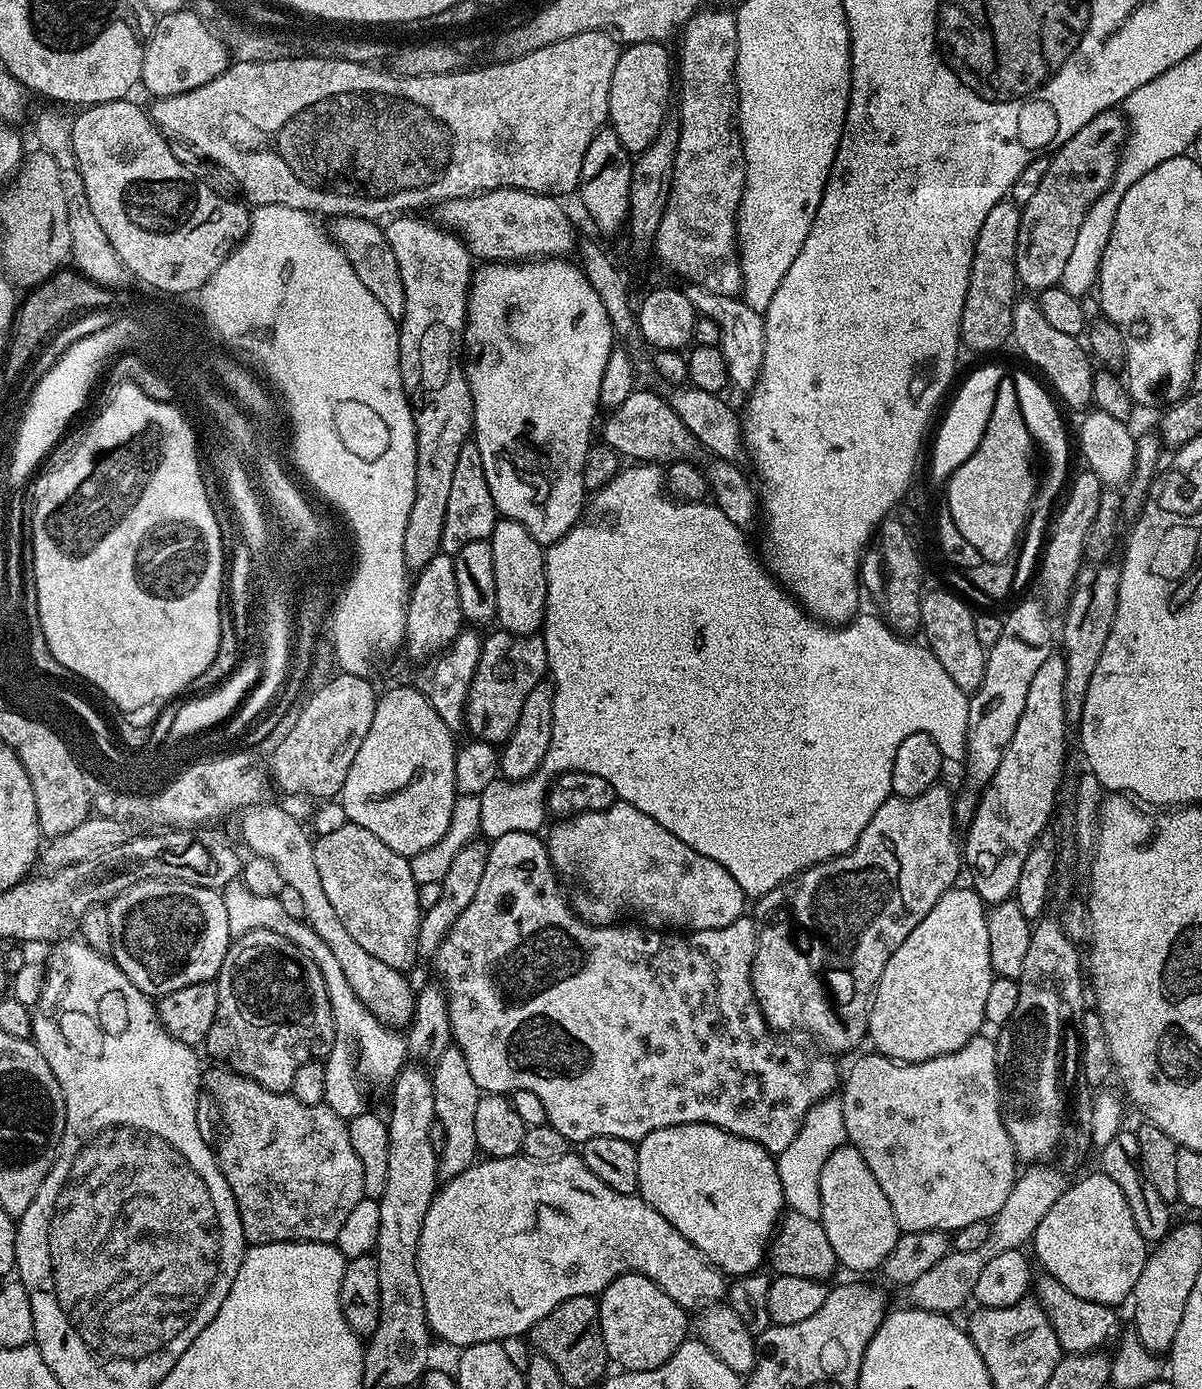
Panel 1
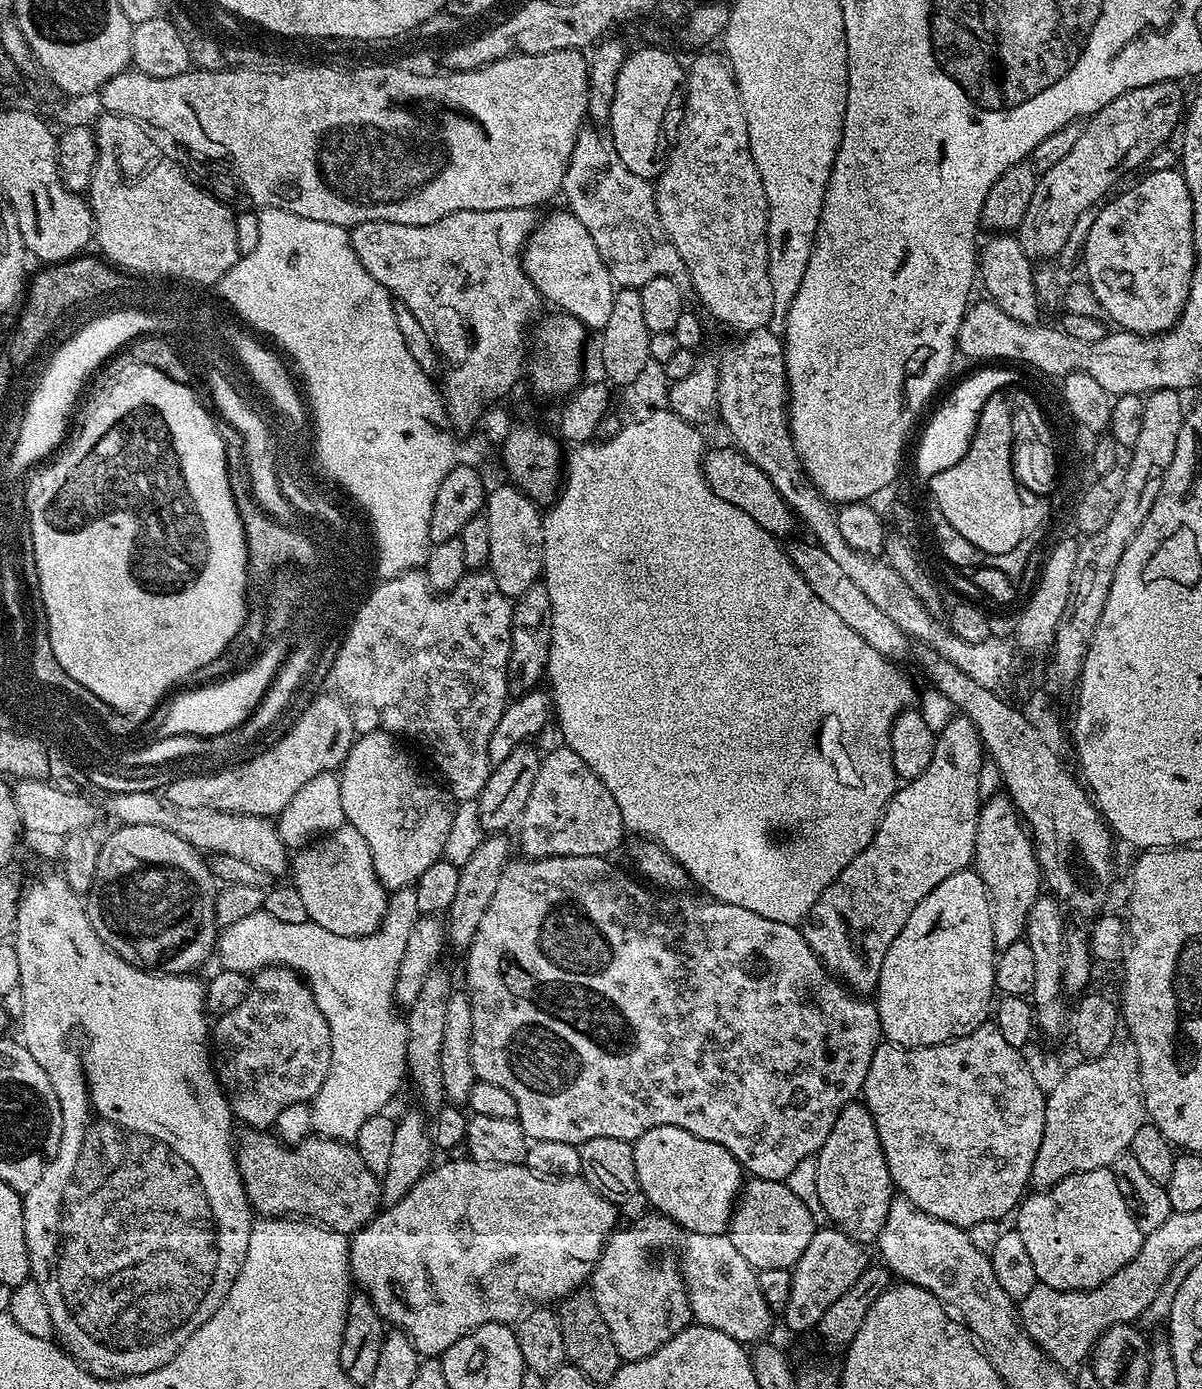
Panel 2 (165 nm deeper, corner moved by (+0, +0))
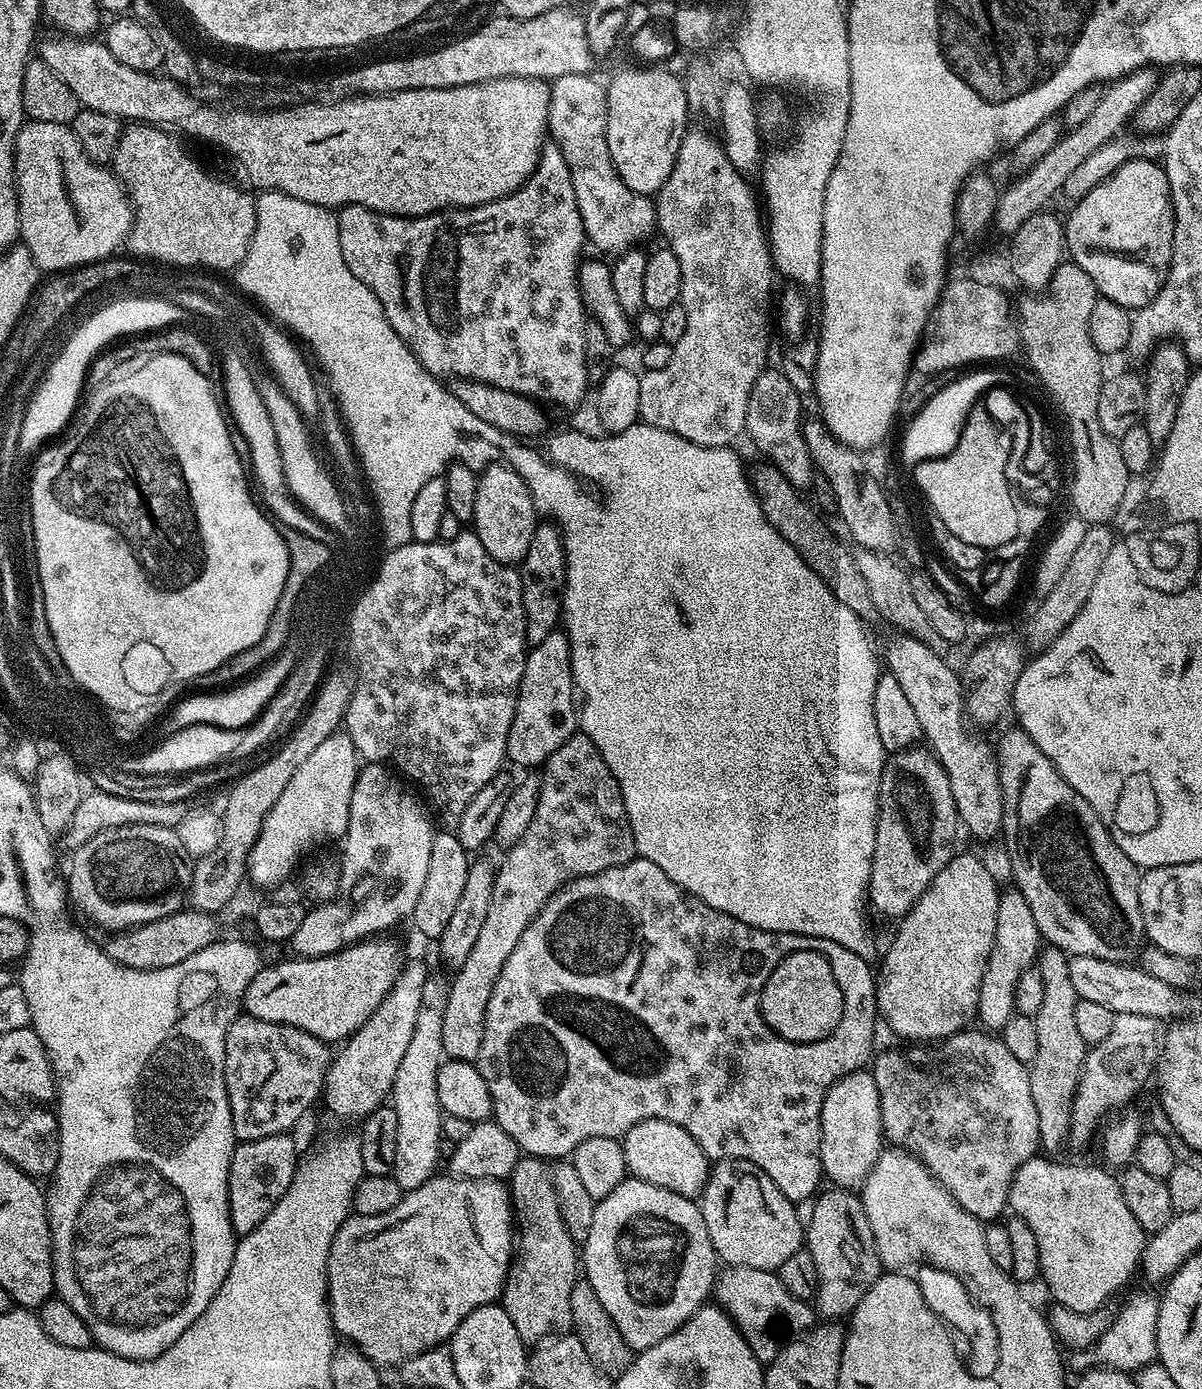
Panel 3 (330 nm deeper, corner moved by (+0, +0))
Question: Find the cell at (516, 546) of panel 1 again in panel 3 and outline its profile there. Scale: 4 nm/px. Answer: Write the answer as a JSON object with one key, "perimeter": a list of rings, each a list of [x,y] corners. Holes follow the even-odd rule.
{"perimeter":[[[489,464],[479,473],[480,481],[474,498],[474,518],[471,527],[478,542],[486,546],[486,554],[503,564],[519,565],[538,523],[538,513],[528,484],[507,464]]]}

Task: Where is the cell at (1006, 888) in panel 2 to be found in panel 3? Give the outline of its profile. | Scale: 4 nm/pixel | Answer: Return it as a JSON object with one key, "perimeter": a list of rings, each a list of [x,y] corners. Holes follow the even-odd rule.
{"perimeter":[[[1019,890],[1001,891],[998,902],[998,922],[994,926],[994,942],[986,970],[982,974],[982,986],[978,990],[976,1015],[985,1029],[999,1030],[1006,1026],[1016,1007],[1014,1006],[1014,986],[1022,978],[1022,970],[1033,967],[1042,951],[1042,941],[1038,922],[1034,922],[1034,913]]]}

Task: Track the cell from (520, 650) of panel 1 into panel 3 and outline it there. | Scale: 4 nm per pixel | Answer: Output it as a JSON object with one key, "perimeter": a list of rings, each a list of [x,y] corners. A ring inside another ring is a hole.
{"perimeter":[[[551,522],[537,523],[534,538],[530,538],[530,550],[518,565],[522,582],[522,610],[526,618],[526,638],[529,645],[543,640],[557,631],[564,611],[564,583],[566,582],[566,554],[564,538],[559,528]]]}

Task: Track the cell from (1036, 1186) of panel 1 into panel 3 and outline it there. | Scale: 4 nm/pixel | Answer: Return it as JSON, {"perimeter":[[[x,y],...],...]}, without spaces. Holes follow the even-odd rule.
{"perimeter":[[[1146,1014],[1116,1015],[1110,1035],[1087,1049],[1084,1071],[1080,1073],[1076,1097],[1072,1103],[1068,1138],[1073,1145],[1088,1144],[1091,1140],[1093,1143],[1094,1137],[1101,1131],[1102,1121],[1109,1115],[1108,1108],[1120,1110],[1131,1105],[1128,1103],[1135,1098],[1136,1091],[1150,1080],[1160,1058],[1160,1028],[1157,1020]]]}

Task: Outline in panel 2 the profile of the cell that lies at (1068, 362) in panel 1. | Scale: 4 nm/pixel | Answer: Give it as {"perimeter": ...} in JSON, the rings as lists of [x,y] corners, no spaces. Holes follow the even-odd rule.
{"perimeter":[[[992,234],[987,237],[989,240],[979,245],[978,248],[978,280],[986,291],[987,299],[993,304],[997,304],[1002,310],[1002,314],[1010,314],[1010,318],[1014,318],[1023,324],[1035,324],[1041,319],[1040,310],[1042,311],[1042,303],[1039,294],[1035,288],[1035,271],[1034,262],[1022,250],[1019,239],[1012,234]]]}

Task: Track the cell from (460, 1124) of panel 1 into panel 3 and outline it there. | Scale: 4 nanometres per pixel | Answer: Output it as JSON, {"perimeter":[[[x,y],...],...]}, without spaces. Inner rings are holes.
{"perimeter":[[[579,730],[573,732],[572,736],[566,738],[566,742],[562,742],[562,746],[558,746],[558,750],[554,750],[554,754],[550,754],[548,761],[543,764],[542,775],[540,777],[540,801],[538,802],[538,810],[534,810],[534,818],[530,821],[530,826],[526,826],[526,834],[522,834],[522,838],[518,838],[518,842],[514,847],[507,849],[507,851],[503,853],[503,856],[504,861],[499,861],[496,869],[494,890],[490,898],[490,910],[486,913],[482,930],[478,933],[478,939],[474,941],[474,947],[470,949],[470,955],[467,956],[466,962],[462,962],[462,966],[455,969],[453,976],[456,977],[451,977],[448,985],[446,1012],[442,1017],[442,1050],[444,1051],[445,1057],[449,1060],[471,1060],[475,1062],[478,1058],[478,1050],[482,1050],[484,1023],[486,1022],[486,1006],[490,1002],[490,994],[494,990],[494,982],[498,982],[498,974],[502,970],[506,958],[510,958],[510,950],[514,950],[514,946],[518,946],[518,938],[522,938],[526,926],[530,926],[530,922],[542,910],[545,902],[547,902],[560,887],[568,883],[569,880],[576,880],[580,876],[593,876],[607,868],[622,866],[626,862],[633,860],[636,856],[634,834],[630,830],[630,822],[626,814],[626,806],[622,802],[622,794],[620,793],[618,782],[614,778],[614,774],[610,774],[610,766],[606,766],[602,754],[598,754],[598,746],[594,746],[594,742],[590,742],[590,738],[585,736],[583,732]]]}

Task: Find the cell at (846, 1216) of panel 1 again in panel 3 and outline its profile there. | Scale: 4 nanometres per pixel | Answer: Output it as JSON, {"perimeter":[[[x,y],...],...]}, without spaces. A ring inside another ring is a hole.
{"perimeter":[[[859,1070],[847,1073],[841,1080],[834,1082],[822,1102],[822,1118],[820,1119],[820,1161],[824,1167],[823,1175],[828,1176],[833,1185],[849,1190],[863,1189],[870,1170],[874,1170],[874,1162],[878,1160],[886,1147],[884,1127],[882,1126],[882,1102],[878,1098],[878,1086],[874,1082],[871,1071]]]}

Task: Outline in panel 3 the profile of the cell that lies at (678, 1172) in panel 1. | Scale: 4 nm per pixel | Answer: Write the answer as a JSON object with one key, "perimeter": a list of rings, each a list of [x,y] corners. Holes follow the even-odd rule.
{"perimeter":[[[647,1120],[638,1122],[622,1138],[626,1166],[635,1179],[645,1180],[654,1186],[662,1186],[666,1190],[674,1190],[674,1194],[699,1197],[704,1191],[704,1183],[708,1180],[710,1161],[708,1156],[694,1142],[682,1126],[674,1126],[674,1122],[665,1120]]]}

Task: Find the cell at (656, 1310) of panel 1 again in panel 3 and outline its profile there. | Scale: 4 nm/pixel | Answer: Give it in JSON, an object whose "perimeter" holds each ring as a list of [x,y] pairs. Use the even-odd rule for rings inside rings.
{"perimeter":[[[625,1178],[618,1186],[614,1186],[614,1190],[610,1190],[610,1194],[606,1194],[606,1198],[596,1201],[594,1218],[590,1222],[590,1234],[582,1242],[582,1272],[590,1282],[590,1286],[594,1286],[594,1294],[598,1294],[606,1314],[610,1314],[610,1322],[614,1322],[614,1326],[618,1326],[618,1334],[622,1334],[622,1338],[626,1338],[633,1353],[639,1354],[650,1346],[658,1346],[658,1342],[662,1342],[662,1338],[677,1332],[696,1311],[705,1307],[707,1300],[704,1299],[707,1296],[709,1299],[714,1292],[718,1275],[718,1261],[714,1246],[710,1242],[710,1233],[706,1230],[706,1222],[700,1213],[700,1205],[693,1197],[674,1194],[674,1190],[654,1186],[645,1180]]]}

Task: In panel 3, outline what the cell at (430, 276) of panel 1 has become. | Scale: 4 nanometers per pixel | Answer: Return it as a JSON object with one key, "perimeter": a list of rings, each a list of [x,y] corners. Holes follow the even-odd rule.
{"perimeter":[[[551,142],[545,143],[541,153],[538,166],[534,170],[534,174],[530,174],[530,178],[516,192],[511,192],[509,196],[498,198],[489,204],[479,204],[477,208],[454,208],[443,212],[432,212],[429,216],[387,216],[385,212],[375,212],[369,208],[362,206],[354,206],[347,204],[346,207],[339,209],[336,221],[338,222],[338,242],[342,246],[342,258],[346,258],[346,266],[350,266],[350,270],[354,274],[354,278],[358,278],[366,287],[373,292],[378,298],[378,302],[382,306],[382,310],[386,314],[386,318],[390,322],[390,326],[398,334],[398,338],[402,338],[402,342],[408,344],[408,349],[413,352],[419,360],[431,362],[431,360],[445,360],[448,364],[456,364],[456,368],[461,377],[471,378],[473,380],[482,380],[485,384],[497,384],[499,388],[505,388],[511,392],[521,392],[524,396],[531,396],[537,401],[543,402],[545,405],[557,404],[560,408],[572,408],[584,396],[584,391],[590,388],[590,383],[586,372],[586,355],[585,355],[585,331],[584,323],[586,321],[586,309],[584,301],[580,299],[580,265],[582,263],[582,255],[580,251],[586,248],[586,237],[584,227],[582,226],[582,214],[578,214],[578,202],[574,198],[574,182],[570,182],[570,166],[566,166],[566,158],[562,158],[562,150],[558,150],[558,146]]]}

